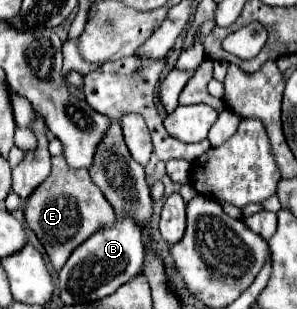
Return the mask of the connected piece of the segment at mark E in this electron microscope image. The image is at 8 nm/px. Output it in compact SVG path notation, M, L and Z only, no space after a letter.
M61 155L51 157L51 163L53 167L49 177L25 199L23 215L29 229L33 229L33 233L45 247L53 269L61 271L75 247L79 247L99 229L107 229L115 223L115 213L105 201L103 193L93 185L89 173L73 173L73 169L65 165L65 159Z

